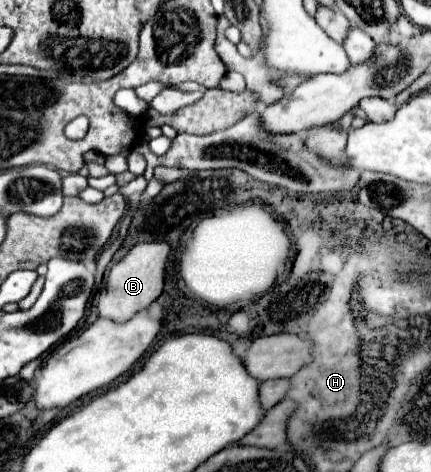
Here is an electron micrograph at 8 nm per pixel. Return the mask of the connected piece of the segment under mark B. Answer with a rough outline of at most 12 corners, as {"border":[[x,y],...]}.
{"border":[[166,242],[110,268],[98,318],[126,322],[162,294]]}

